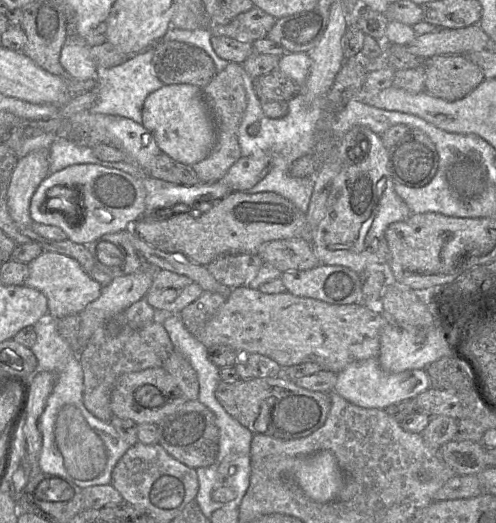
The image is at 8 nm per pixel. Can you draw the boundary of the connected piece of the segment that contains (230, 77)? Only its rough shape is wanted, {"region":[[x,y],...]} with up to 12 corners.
{"region":[[229,62],[201,88],[215,131],[208,156],[191,166],[220,181],[242,157],[247,106],[242,64]]}

